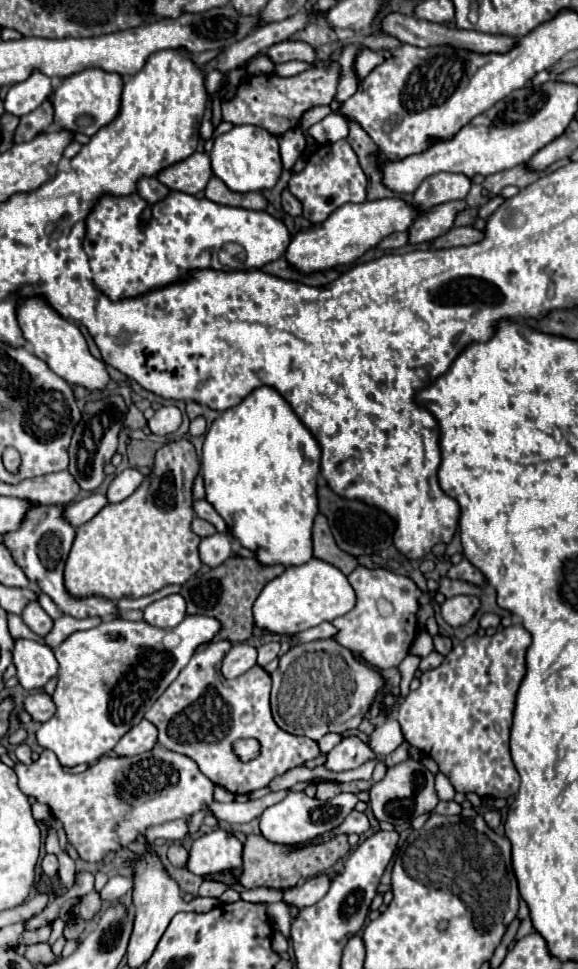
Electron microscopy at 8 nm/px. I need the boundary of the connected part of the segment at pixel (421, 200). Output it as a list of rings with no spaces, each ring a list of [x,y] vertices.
[[[433,174],[417,188],[413,194],[411,206],[417,212],[429,210],[437,204],[451,202],[451,200],[463,200],[471,188],[471,180],[463,174]]]

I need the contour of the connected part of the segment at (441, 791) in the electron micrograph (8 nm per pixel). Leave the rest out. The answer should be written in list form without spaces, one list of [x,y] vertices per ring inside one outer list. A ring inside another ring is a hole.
[[[439,772],[437,778],[435,778],[435,789],[437,796],[439,796],[441,800],[453,800],[453,796],[455,796],[455,788],[453,788],[451,782],[447,780],[447,776],[443,776],[441,772]]]

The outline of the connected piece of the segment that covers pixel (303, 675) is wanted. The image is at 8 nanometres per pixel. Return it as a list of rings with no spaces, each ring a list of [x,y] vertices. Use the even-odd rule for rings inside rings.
[[[333,638],[291,646],[279,658],[279,668],[271,678],[271,710],[277,726],[311,740],[321,740],[329,732],[345,734],[355,730],[369,712],[375,696],[385,688],[381,672],[359,662],[351,650],[345,650]]]

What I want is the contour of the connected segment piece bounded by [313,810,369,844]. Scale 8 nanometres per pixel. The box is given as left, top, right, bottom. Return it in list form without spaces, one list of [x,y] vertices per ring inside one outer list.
[[[353,810],[353,812],[345,818],[345,822],[343,822],[339,828],[335,828],[335,830],[323,834],[323,836],[317,838],[313,844],[317,844],[317,842],[325,842],[325,840],[333,838],[335,834],[363,834],[363,832],[367,832],[367,830],[369,830],[369,818],[367,818],[363,812]]]

